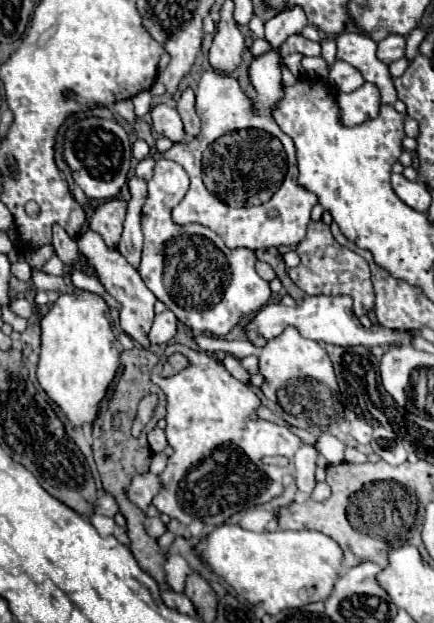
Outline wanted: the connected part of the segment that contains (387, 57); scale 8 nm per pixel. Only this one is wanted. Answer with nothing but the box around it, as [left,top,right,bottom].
[377,35,405,65]

